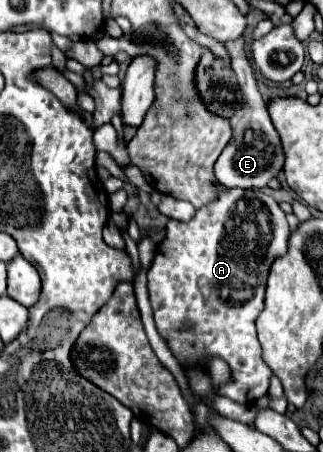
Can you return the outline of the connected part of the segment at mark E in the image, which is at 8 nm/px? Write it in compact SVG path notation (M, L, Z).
M241 35L239 39L227 41L223 43L227 47L227 51L231 53L231 67L237 73L239 79L239 89L243 91L245 97L245 105L241 109L235 111L235 115L231 117L231 127L233 127L233 137L227 143L227 147L223 149L223 153L219 155L217 163L215 163L215 177L217 181L229 185L229 187L241 187L241 189L261 189L267 187L267 183L271 179L275 179L285 165L285 153L281 147L281 139L279 133L275 131L267 111L265 111L265 103L261 93L257 91L257 83L255 83L255 71L251 65L251 59L245 51L245 37Z

